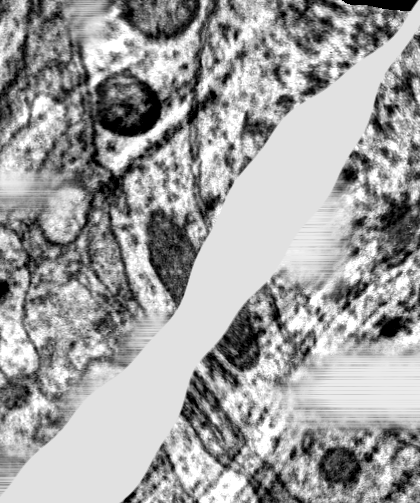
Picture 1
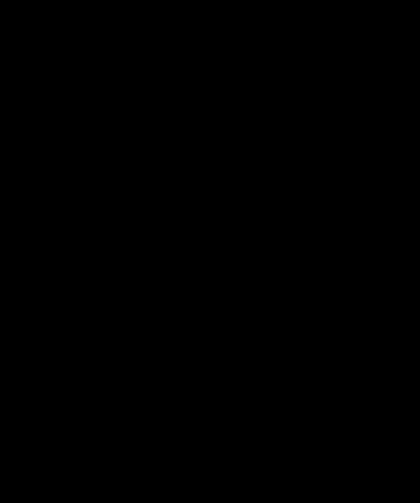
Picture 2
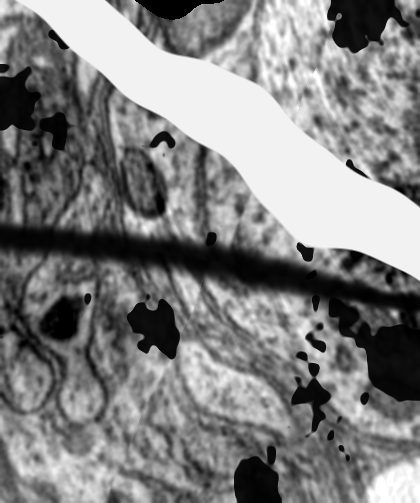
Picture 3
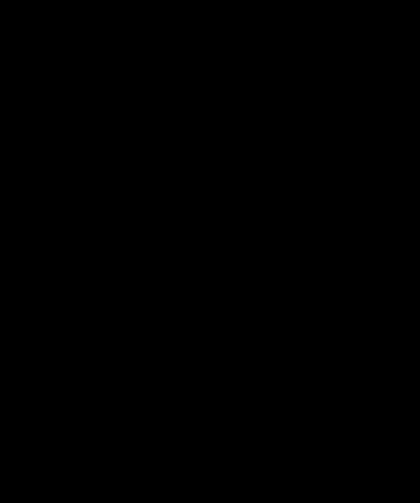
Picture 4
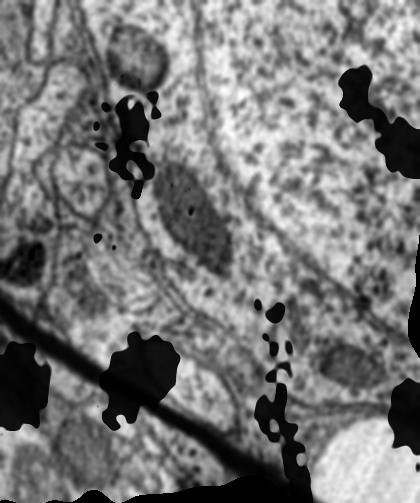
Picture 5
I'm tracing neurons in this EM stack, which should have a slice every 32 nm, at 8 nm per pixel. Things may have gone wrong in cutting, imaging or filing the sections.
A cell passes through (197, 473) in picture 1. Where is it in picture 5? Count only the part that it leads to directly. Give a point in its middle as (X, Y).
(204, 394)

